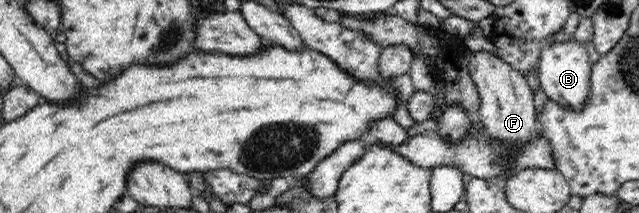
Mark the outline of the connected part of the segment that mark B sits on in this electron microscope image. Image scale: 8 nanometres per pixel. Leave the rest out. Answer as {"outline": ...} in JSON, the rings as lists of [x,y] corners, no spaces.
{"outline":[[[576,39],[547,45],[541,49],[537,69],[540,84],[547,97],[557,101],[562,107],[580,109],[588,99],[590,87],[590,57],[584,44]]]}

